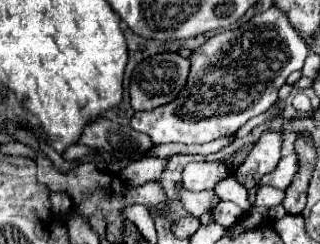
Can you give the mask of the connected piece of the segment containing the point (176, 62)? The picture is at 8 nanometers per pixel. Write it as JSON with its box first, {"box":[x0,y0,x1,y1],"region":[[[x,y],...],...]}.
{"box":[129,51,189,111],"region":[[[171,51],[143,59],[135,67],[129,85],[131,107],[135,111],[147,111],[173,101],[183,89],[187,73],[189,59],[183,59]]]}

